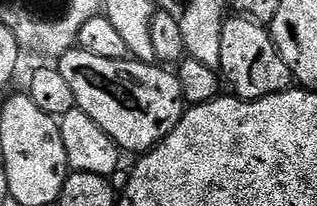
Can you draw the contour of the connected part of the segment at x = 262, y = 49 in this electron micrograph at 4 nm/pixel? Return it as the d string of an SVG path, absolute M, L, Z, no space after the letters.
M230 17L221 32L223 50L221 52L220 73L233 85L232 93L246 102L266 98L290 89L294 85L293 73L281 59L273 35L262 23L248 17Z

